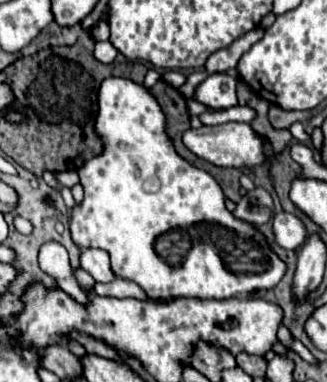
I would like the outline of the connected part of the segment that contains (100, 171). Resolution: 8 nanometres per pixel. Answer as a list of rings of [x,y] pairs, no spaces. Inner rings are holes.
[[[149,69],[143,84],[137,84],[129,78],[105,78],[99,86],[97,94],[97,116],[95,116],[95,134],[103,142],[103,152],[79,168],[79,180],[83,184],[85,196],[81,204],[75,204],[69,220],[71,238],[79,248],[101,248],[109,254],[111,270],[119,278],[133,280],[139,284],[151,298],[215,298],[223,300],[229,298],[247,298],[249,292],[256,290],[272,290],[287,272],[287,264],[269,248],[265,236],[251,226],[249,222],[239,222],[227,208],[225,196],[211,174],[191,166],[187,160],[175,154],[175,146],[171,138],[167,138],[167,118],[151,94],[151,88],[161,76]],[[195,222],[217,222],[221,226],[235,226],[235,232],[241,236],[251,236],[261,244],[261,250],[267,258],[267,268],[263,272],[231,272],[223,266],[223,260],[215,252],[211,244],[197,244],[193,246],[185,260],[179,264],[167,264],[153,248],[155,238],[163,232],[171,230],[173,226],[191,226]]]

